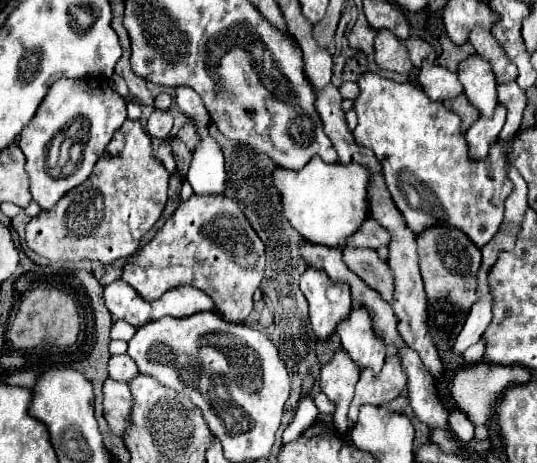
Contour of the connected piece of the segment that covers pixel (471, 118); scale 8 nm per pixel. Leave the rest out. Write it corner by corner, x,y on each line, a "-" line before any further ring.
459,94
459,96
451,98
447,104
449,104
449,108
451,108
453,112
457,112
457,114
461,116
461,130
463,130
463,132
467,132
469,126
479,118
479,110
467,100
465,94

